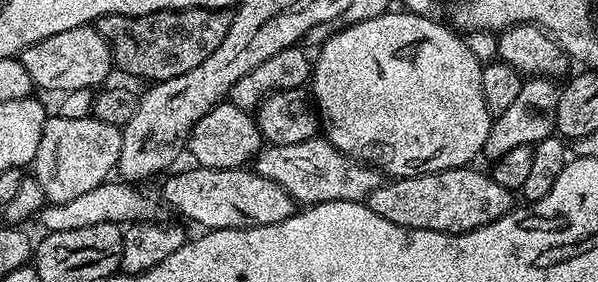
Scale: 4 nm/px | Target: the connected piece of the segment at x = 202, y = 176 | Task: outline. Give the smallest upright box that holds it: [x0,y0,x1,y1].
[163,168,298,230]

